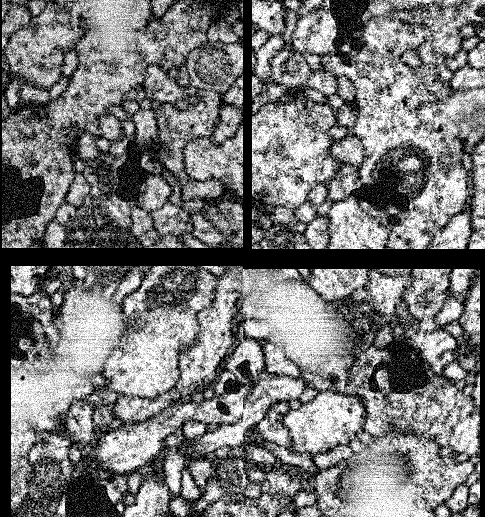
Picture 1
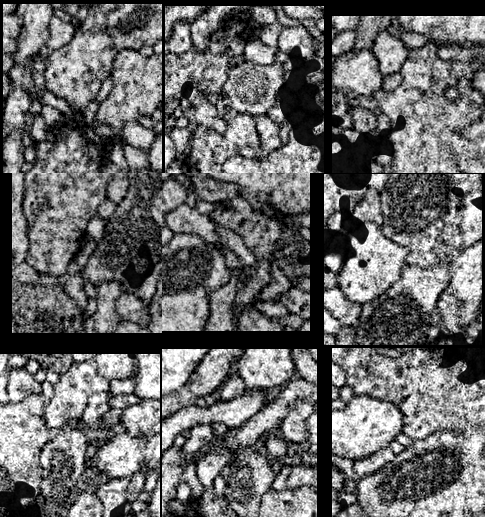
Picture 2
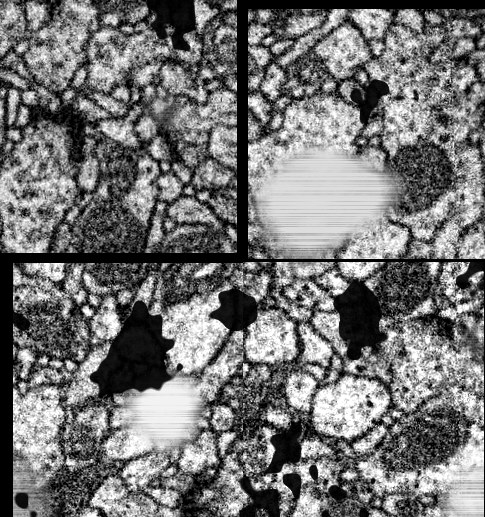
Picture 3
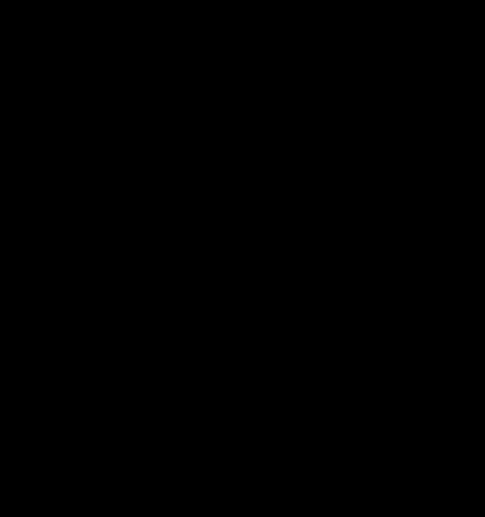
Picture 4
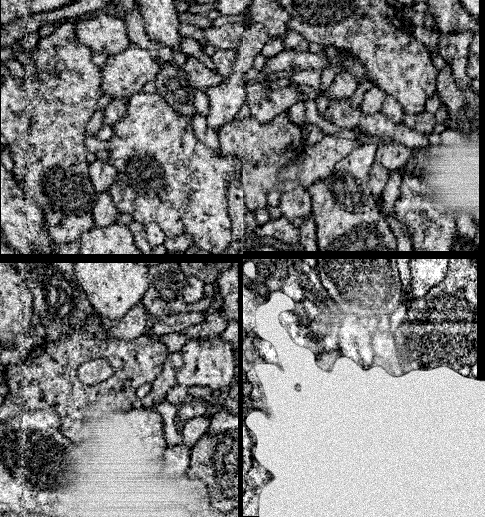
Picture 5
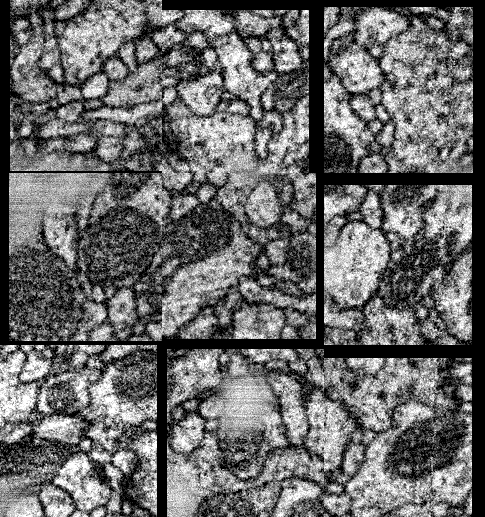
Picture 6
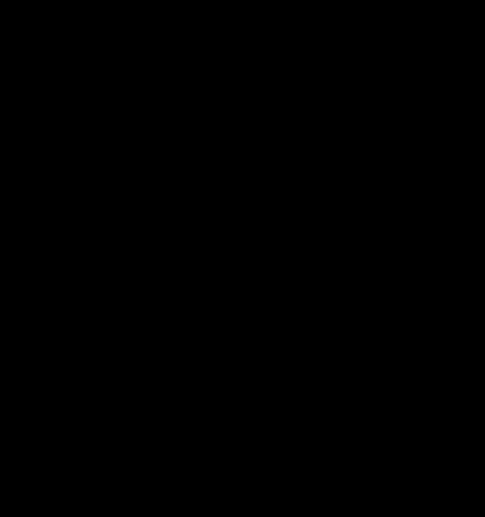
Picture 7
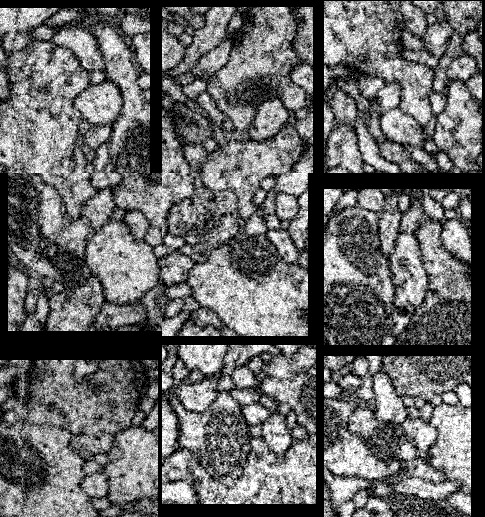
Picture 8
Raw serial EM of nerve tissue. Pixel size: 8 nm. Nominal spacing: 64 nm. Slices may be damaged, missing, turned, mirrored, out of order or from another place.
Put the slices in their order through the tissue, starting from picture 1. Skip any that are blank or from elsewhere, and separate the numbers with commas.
1, 2, 3, 5, 6, 8

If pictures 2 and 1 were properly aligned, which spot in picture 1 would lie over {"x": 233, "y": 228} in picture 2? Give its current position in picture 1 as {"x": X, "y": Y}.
{"x": 217, "y": 226}

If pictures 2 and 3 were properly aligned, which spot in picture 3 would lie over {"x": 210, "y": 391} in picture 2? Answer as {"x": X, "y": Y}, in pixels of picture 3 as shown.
{"x": 230, "y": 372}

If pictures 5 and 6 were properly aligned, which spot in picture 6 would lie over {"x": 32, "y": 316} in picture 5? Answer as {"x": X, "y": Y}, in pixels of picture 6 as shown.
{"x": 428, "y": 307}

